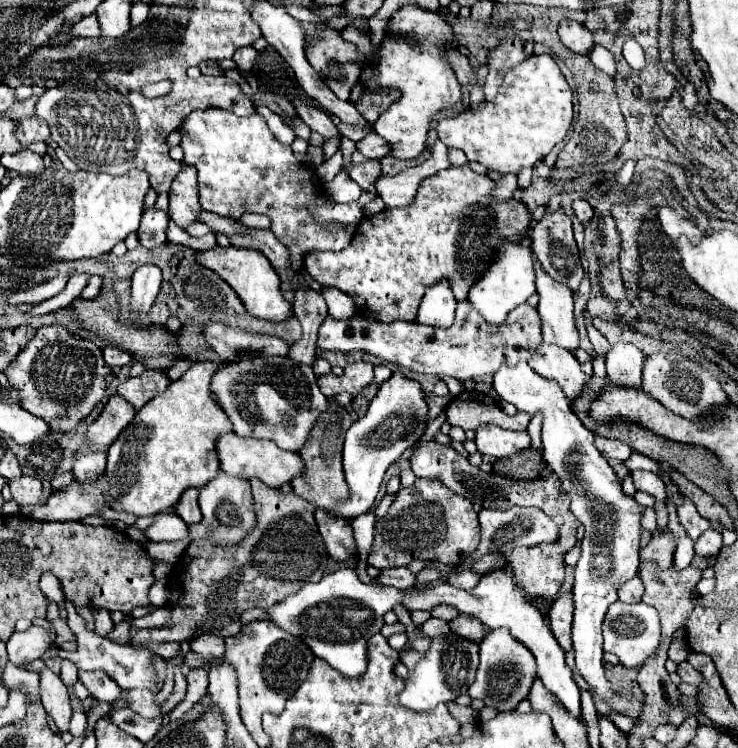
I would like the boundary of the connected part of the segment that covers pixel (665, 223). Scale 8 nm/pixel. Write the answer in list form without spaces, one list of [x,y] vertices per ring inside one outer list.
[[[668,205],[660,207],[658,219],[660,219],[660,223],[662,223],[664,233],[666,233],[672,241],[678,241],[680,235],[686,235],[686,237],[692,241],[692,245],[696,245],[696,243],[700,243],[700,239],[704,237],[704,231],[702,231],[694,221],[680,217],[680,215],[678,215],[674,209],[670,209]]]

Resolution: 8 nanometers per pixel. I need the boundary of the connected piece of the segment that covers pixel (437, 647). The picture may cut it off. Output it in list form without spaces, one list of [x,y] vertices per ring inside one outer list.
[[[440,635],[432,639],[430,649],[422,655],[422,661],[416,665],[414,671],[410,671],[406,679],[406,687],[400,693],[400,703],[414,711],[428,711],[436,707],[438,703],[454,701],[458,695],[468,693],[468,687],[474,681],[478,667],[478,645],[456,635]]]

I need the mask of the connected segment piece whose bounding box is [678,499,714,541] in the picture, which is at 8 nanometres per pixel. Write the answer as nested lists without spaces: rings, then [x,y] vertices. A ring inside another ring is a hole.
[[[684,499],[684,503],[678,507],[678,517],[680,517],[680,523],[682,523],[682,527],[686,529],[688,537],[694,539],[694,541],[696,541],[706,529],[712,529],[712,527],[714,527],[708,519],[700,517],[700,513],[698,513],[696,507],[694,507],[694,503],[688,501],[688,499]]]

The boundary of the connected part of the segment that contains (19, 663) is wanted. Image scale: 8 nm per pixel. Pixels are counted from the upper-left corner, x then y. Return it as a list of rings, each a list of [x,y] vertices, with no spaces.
[[[32,625],[24,633],[14,631],[14,635],[8,639],[8,659],[16,667],[26,667],[28,663],[40,659],[44,651],[48,651],[50,641],[54,641],[54,637],[50,637],[46,629],[36,625]]]

